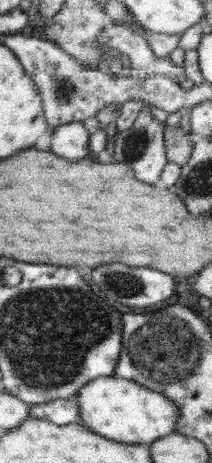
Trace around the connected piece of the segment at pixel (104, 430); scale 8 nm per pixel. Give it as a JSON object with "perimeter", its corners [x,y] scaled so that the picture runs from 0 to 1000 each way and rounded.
{"perimeter":[[[467,812],[420,821],[344,860],[373,875],[373,914],[467,942],[585,959],[712,961],[745,946],[821,935],[844,898],[835,875],[759,849],[542,812]]]}

